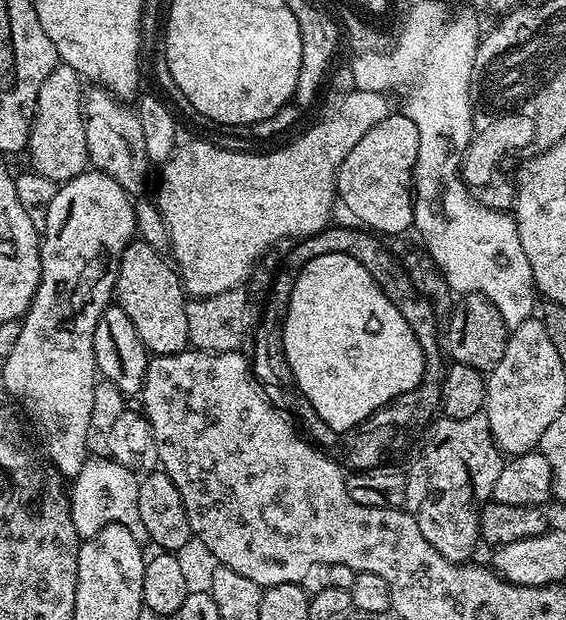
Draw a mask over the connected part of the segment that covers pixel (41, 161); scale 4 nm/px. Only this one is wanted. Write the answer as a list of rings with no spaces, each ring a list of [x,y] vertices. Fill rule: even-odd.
[[[58,64],[51,76],[43,80],[43,88],[39,88],[37,107],[33,113],[28,154],[28,165],[47,180],[58,184],[85,173],[90,165],[83,109],[83,79],[75,72],[75,68]]]

